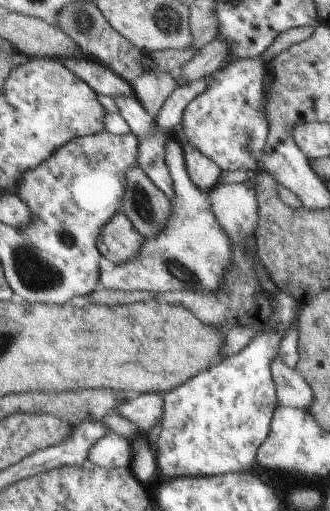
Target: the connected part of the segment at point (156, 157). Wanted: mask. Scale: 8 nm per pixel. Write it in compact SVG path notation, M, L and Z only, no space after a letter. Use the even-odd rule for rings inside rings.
M115 97L114 102L118 114L128 125L129 132L140 141L140 167L152 184L163 192L167 198L173 197L171 178L163 161L166 136L155 129L154 119L144 110L136 98Z

